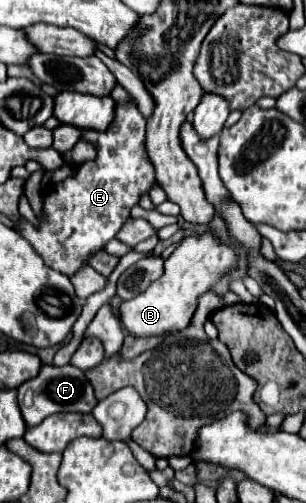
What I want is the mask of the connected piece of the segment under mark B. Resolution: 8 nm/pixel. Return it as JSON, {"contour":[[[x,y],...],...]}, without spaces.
{"contour":[[[213,233],[199,237],[185,237],[179,247],[165,259],[165,273],[161,279],[151,283],[147,291],[139,293],[135,299],[123,301],[119,305],[119,317],[123,327],[133,337],[161,337],[177,329],[185,329],[197,307],[199,295],[209,291],[223,273],[227,273],[237,261],[237,251],[233,245],[221,245]]]}

